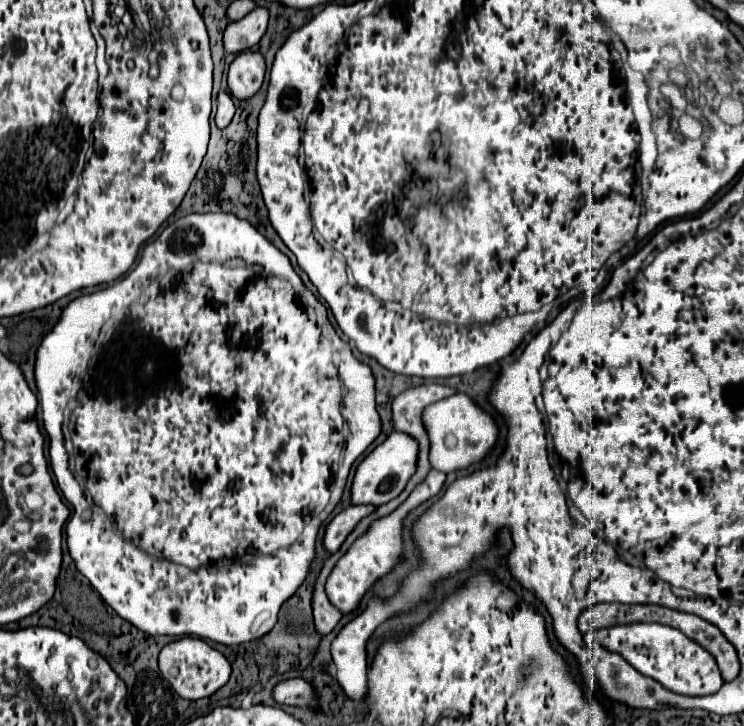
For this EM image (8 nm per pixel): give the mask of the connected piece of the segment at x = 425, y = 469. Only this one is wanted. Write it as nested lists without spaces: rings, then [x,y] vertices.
[[[422,384],[416,388],[410,388],[406,392],[402,392],[394,404],[392,404],[392,414],[394,414],[394,428],[400,432],[408,432],[410,436],[416,436],[420,442],[420,464],[418,464],[418,472],[416,476],[408,482],[408,492],[412,492],[420,482],[424,482],[424,476],[430,472],[430,460],[428,460],[428,452],[430,452],[430,438],[428,432],[422,424],[422,412],[426,406],[448,398],[456,394],[454,388],[450,386],[442,386],[442,384]]]

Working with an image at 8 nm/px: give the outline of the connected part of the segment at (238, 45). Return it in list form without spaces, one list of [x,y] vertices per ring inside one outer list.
[[[258,6],[256,10],[252,10],[242,20],[230,22],[226,32],[224,32],[226,52],[238,54],[242,50],[248,50],[248,48],[256,46],[260,42],[260,38],[264,36],[266,28],[268,28],[268,18],[270,18],[268,8]]]

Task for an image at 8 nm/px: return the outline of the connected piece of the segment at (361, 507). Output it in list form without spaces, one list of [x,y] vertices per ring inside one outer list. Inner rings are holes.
[[[356,504],[356,506],[348,506],[346,510],[342,510],[338,516],[334,516],[334,520],[328,524],[326,534],[324,534],[324,546],[330,552],[336,552],[342,542],[346,540],[346,536],[356,528],[356,524],[372,514],[376,510],[376,506],[372,504]]]

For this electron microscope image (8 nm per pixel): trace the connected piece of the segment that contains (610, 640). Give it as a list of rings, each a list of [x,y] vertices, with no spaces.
[[[634,622],[634,624],[620,624],[610,628],[598,628],[584,636],[588,644],[602,646],[610,652],[620,654],[630,666],[634,666],[640,674],[654,678],[664,688],[686,694],[686,696],[706,696],[720,690],[724,684],[720,680],[720,672],[716,672],[716,664],[712,664],[712,656],[704,652],[694,640],[688,640],[680,630],[668,628],[664,624],[650,624],[650,622]]]

